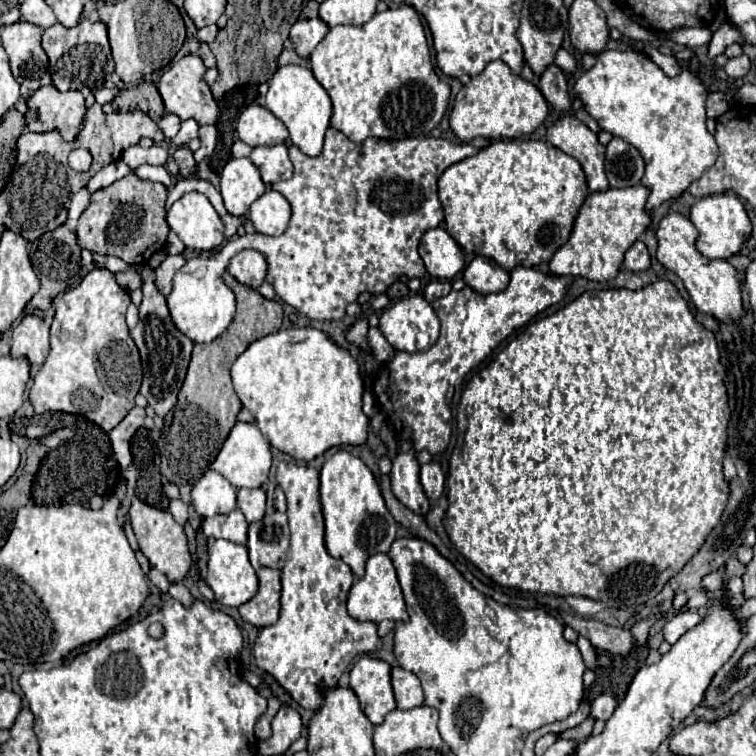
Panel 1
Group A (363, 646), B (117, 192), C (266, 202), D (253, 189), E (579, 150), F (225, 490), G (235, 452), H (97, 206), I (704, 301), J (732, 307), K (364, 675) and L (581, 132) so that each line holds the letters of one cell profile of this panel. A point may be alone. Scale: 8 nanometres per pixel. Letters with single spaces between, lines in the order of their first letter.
A
B H
C
D
E L
F
G
I J
K

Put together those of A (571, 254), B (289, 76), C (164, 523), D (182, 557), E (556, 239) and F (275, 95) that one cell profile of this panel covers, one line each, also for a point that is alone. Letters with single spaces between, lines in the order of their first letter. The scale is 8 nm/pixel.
A
B F
C D
E

